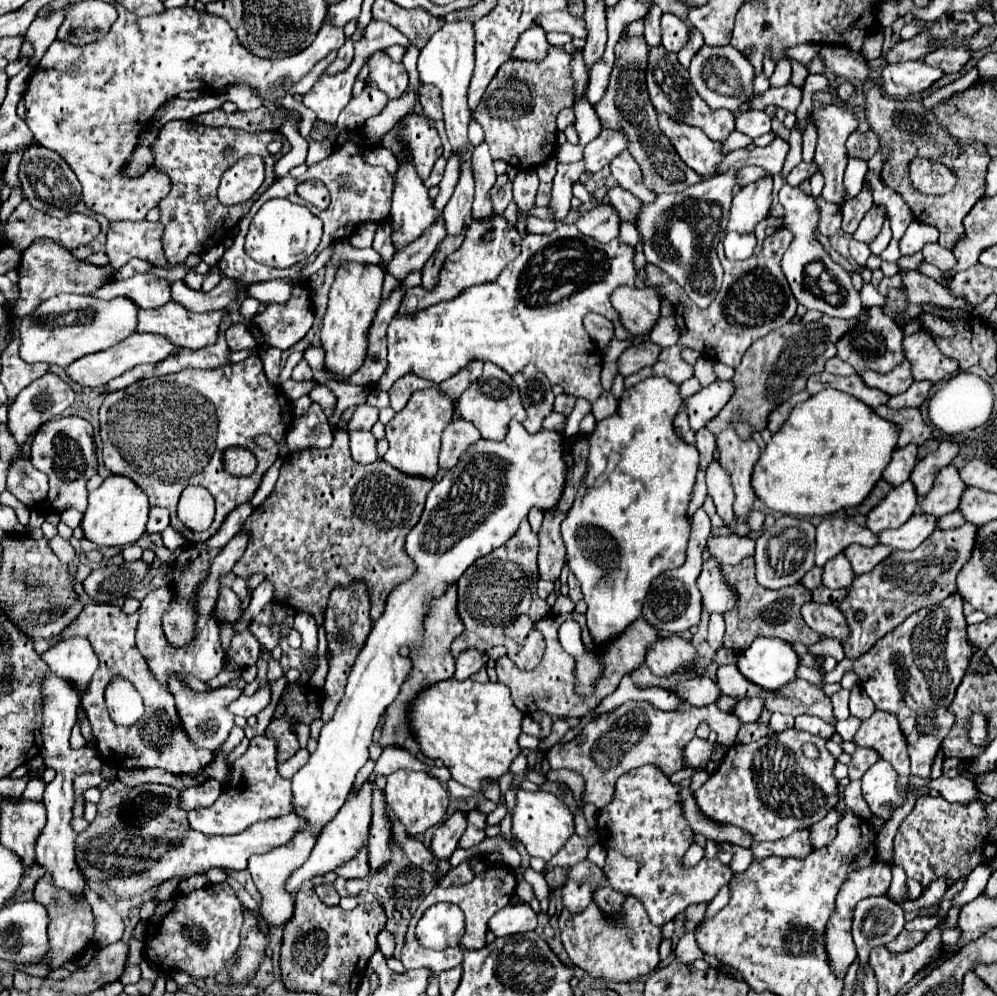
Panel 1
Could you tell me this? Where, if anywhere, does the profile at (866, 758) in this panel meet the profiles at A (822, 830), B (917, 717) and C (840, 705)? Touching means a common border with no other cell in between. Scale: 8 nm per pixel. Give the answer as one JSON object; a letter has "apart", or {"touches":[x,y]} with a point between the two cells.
{"A":"apart","B":"apart","C":"apart"}

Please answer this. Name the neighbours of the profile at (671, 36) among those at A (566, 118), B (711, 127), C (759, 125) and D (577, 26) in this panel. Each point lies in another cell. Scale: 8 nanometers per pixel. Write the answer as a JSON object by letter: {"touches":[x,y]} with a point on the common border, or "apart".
{"A":"apart","B":{"touches":[667,49]},"C":"apart","D":"apart"}

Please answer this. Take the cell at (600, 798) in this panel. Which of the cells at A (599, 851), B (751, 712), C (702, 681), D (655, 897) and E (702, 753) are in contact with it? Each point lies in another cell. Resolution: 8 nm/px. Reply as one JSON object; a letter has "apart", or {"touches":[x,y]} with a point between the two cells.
{"A":"apart","B":{"touches":[738,717]},"C":{"touches":[697,706]},"D":{"touches":[630,770]},"E":{"touches":[684,748]}}

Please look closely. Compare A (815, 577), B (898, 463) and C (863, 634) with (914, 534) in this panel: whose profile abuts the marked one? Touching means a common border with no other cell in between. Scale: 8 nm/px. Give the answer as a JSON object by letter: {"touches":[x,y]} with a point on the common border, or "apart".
{"A":"apart","B":"apart","C":{"touches":[918,546]}}

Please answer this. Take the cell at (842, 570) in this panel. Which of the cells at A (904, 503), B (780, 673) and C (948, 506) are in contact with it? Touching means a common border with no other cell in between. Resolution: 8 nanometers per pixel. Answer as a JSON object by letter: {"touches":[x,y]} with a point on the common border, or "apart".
{"A":"apart","B":"apart","C":"apart"}

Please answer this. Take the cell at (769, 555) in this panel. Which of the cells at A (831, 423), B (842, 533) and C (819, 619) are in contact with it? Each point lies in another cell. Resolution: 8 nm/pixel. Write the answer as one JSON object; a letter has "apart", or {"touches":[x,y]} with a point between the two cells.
{"A":{"touches":[797,516]},"B":{"touches":[815,545]},"C":"apart"}

